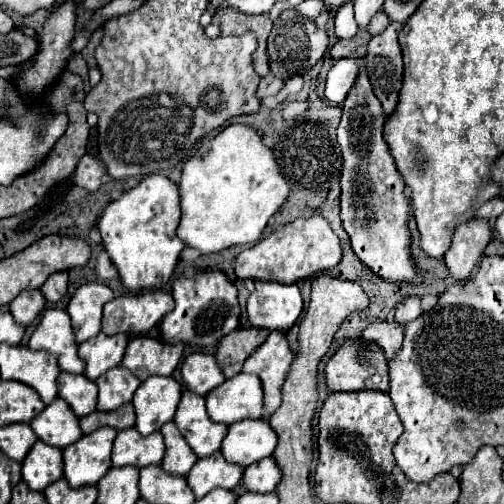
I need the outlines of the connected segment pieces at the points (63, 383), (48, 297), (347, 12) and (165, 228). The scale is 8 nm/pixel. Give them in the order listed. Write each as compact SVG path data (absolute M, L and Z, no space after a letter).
M59 373L57 377L59 397L65 399L77 417L89 415L97 409L97 385L85 375Z
M67 271L53 273L39 289L47 303L57 303L67 293Z
M345 3L343 7L337 9L337 15L335 15L335 37L351 39L357 35L357 29L359 25L355 23L355 17L353 17L353 5Z
M149 175L133 189L123 193L117 201L109 203L97 221L101 245L119 271L121 283L129 291L163 287L179 261L185 245L177 241L175 229L179 221L177 185L163 175Z

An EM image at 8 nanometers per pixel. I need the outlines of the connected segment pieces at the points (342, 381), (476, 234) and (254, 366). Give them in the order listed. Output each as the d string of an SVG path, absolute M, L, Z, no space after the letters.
M347 339L337 353L329 359L325 367L327 387L331 391L359 391L359 389L377 389L389 391L389 375L387 375L387 357L383 349L373 341L363 339Z
M471 219L459 225L451 237L449 251L445 253L445 265L449 267L455 279L467 279L479 259L487 243L491 241L491 229L487 219Z
M271 331L265 345L255 349L243 365L243 373L253 373L263 385L263 419L269 419L281 405L281 385L289 373L293 351L281 331Z

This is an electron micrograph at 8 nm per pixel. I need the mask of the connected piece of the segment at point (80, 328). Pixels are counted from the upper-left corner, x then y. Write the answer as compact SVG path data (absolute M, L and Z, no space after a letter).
M85 283L75 291L67 305L67 313L71 317L77 343L87 341L101 331L103 305L113 297L113 291L103 283Z

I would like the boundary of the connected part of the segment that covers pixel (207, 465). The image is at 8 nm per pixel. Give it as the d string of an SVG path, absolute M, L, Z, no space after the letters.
M217 451L205 459L197 459L197 463L191 467L187 475L187 483L193 489L195 497L201 499L215 487L221 489L237 487L241 481L241 473L243 473L241 465L227 463Z

